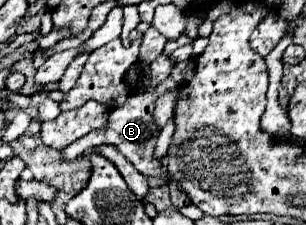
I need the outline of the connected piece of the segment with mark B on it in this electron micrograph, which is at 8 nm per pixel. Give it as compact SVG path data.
M169 76L156 87L148 87L142 89L142 91L132 92L122 106L110 110L110 124L108 124L108 128L104 128L104 132L90 132L90 134L78 138L76 142L72 142L70 146L64 148L64 158L72 160L72 158L80 156L82 152L86 152L88 148L102 146L102 144L114 144L134 164L134 168L138 172L142 172L144 176L158 176L158 178L162 178L162 180L168 182L168 186L170 186L170 198L172 198L174 208L186 206L188 204L188 198L176 188L176 182L168 178L168 174L164 172L164 166L158 160L154 160L154 156L152 156L152 150L154 150L154 144L156 144L156 136L158 136L158 128L152 122L154 102L156 102L158 96L176 91L177 88L178 84Z

